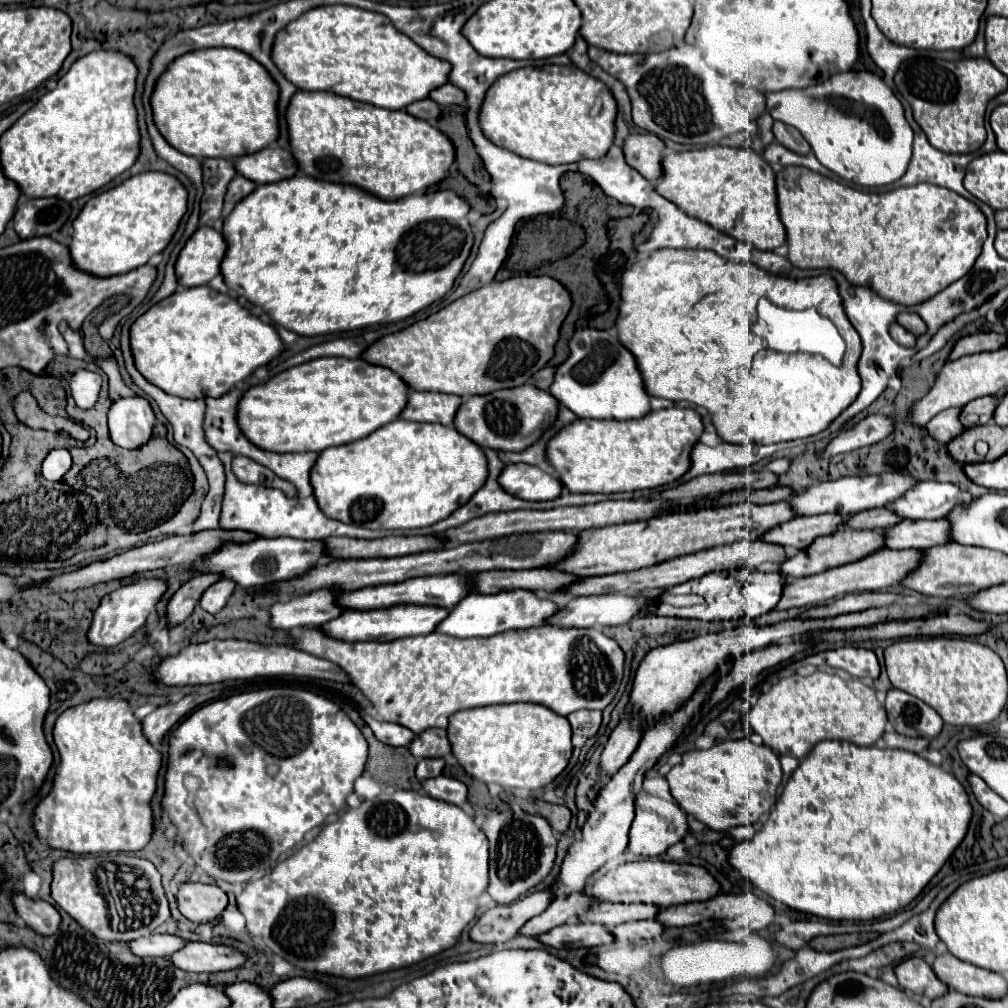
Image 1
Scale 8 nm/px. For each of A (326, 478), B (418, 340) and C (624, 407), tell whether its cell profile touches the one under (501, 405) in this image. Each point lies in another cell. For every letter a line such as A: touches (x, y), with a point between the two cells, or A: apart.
A: touches (468, 438)
B: touches (497, 389)
C: touches (554, 397)

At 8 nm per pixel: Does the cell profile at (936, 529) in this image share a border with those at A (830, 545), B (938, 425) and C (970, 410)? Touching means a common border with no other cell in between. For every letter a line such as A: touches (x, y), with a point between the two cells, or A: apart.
A: touches (885, 539)
B: apart
C: apart

